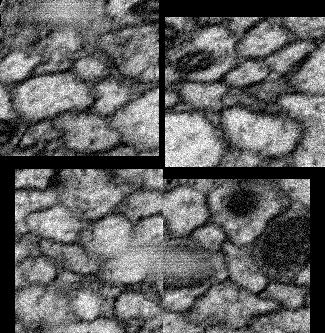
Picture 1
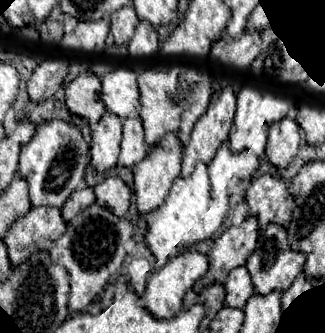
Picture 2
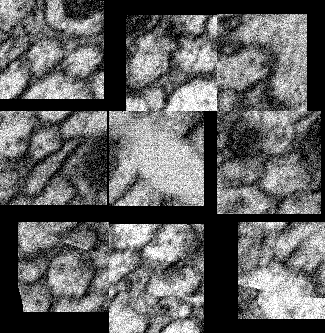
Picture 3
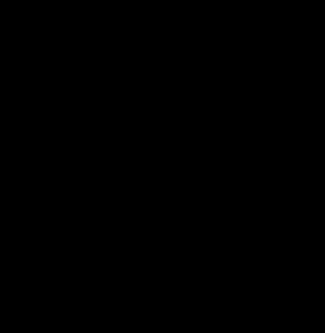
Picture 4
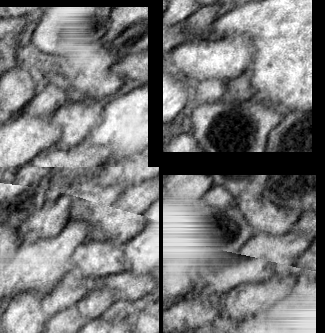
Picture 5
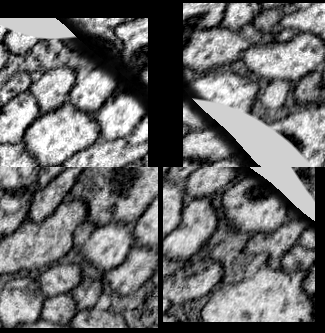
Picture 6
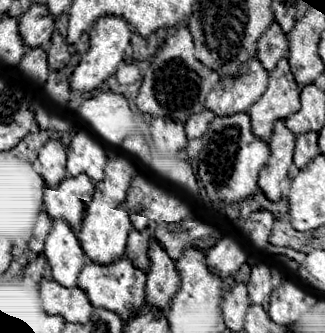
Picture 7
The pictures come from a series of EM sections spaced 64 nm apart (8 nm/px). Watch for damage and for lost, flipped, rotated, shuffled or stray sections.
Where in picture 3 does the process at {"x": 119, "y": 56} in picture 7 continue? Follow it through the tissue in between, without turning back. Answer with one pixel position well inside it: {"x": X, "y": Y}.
{"x": 252, "y": 65}

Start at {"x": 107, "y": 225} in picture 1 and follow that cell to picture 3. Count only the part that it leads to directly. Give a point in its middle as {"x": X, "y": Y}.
{"x": 134, "y": 230}

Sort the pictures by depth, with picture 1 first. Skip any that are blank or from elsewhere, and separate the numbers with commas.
1, 5, 7, 2, 6, 3

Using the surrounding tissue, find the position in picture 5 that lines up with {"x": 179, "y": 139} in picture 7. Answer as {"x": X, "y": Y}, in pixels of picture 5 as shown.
{"x": 198, "y": 188}

